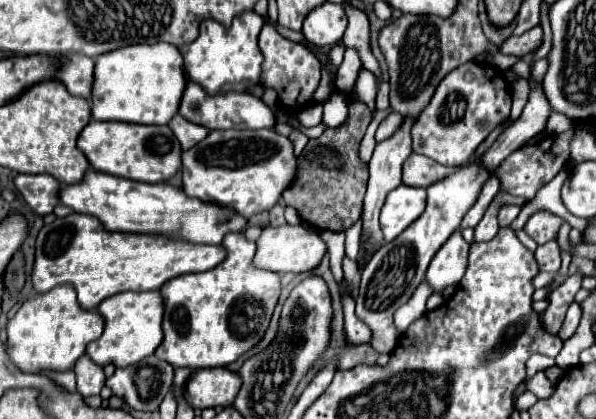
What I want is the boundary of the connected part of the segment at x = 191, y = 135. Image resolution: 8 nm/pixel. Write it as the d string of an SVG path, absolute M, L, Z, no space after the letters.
M174 115L174 117L170 119L168 127L174 131L174 135L176 135L178 141L182 143L182 149L184 149L184 151L192 149L198 141L202 141L202 139L210 133L206 127L196 125L196 123L184 119L182 115Z

